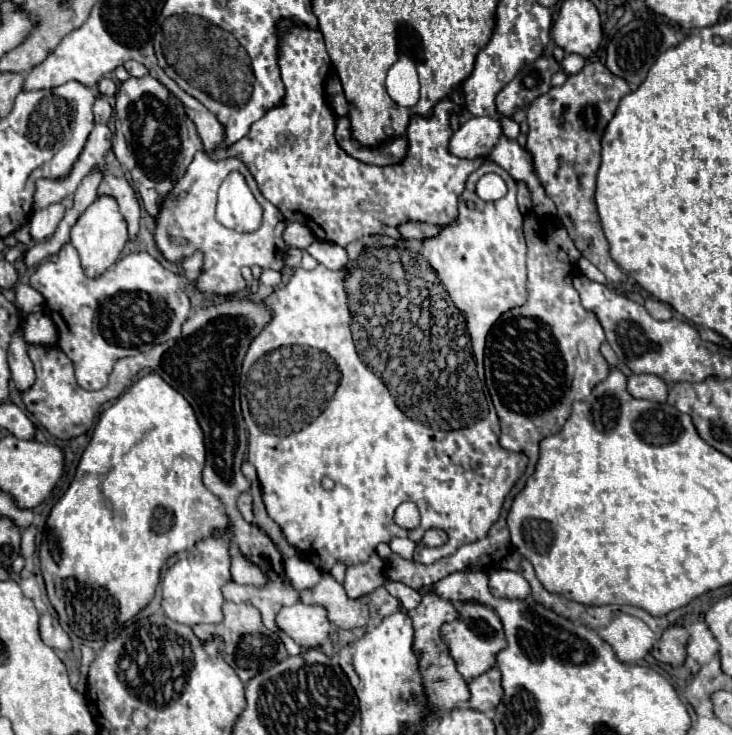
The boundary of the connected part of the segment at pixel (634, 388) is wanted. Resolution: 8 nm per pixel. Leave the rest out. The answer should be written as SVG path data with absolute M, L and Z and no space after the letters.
M630 375L628 391L632 397L648 401L666 401L668 397L666 383L658 375Z

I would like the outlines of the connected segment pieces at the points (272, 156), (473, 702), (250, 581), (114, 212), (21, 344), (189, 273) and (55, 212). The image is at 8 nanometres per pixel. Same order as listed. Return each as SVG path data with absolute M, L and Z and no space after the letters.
M282 21L278 27L280 27L280 61L278 61L278 65L282 71L282 81L286 85L286 97L284 97L282 105L266 111L266 115L260 121L256 121L250 127L248 135L242 137L238 143L234 143L226 149L216 149L214 153L210 153L210 157L212 159L224 159L224 157L242 159L248 165L250 173L254 175L262 195L272 205L276 205L280 209L280 213L286 217L286 221L298 221L298 223L306 225L316 235L316 239L332 241L340 247L346 247L364 235L378 235L386 225L398 227L408 221L424 221L430 225L446 227L446 225L456 223L458 197L466 187L468 175L474 173L482 165L484 159L498 163L516 181L528 183L528 187L532 189L532 205L534 205L536 215L540 215L540 217L554 217L556 215L554 203L546 197L546 193L534 173L530 153L524 147L520 147L516 141L510 141L502 135L498 145L486 157L478 157L478 159L460 159L448 151L448 141L452 137L450 115L454 115L458 111L458 105L452 103L450 99L440 101L434 107L432 117L414 115L410 119L410 127L406 133L410 147L408 147L408 155L406 155L404 163L390 165L390 167L376 167L376 165L360 163L354 157L346 155L334 139L336 115L330 109L328 99L324 99L324 95L326 95L324 93L324 79L330 71L330 57L324 47L322 33L312 31L308 27L298 27L290 21Z
M492 667L490 671L486 671L484 675L476 677L472 683L470 683L470 701L468 705L476 711L490 711L490 709L496 709L496 705L500 703L502 699L502 685L500 685L500 671L496 667Z
M236 545L230 547L230 555L232 555L232 577L236 583L252 585L252 587L266 585L266 573L260 567L256 567L254 563L250 563Z
M100 195L96 201L86 207L86 211L78 217L74 227L70 229L70 243L76 247L84 273L88 277L100 277L110 265L114 265L128 241L128 231L126 231L126 221L122 213L118 211L118 203L114 197Z
M16 329L14 339L10 341L10 347L8 347L8 363L18 391L26 391L34 383L34 367L30 363L30 357L26 355L26 349L28 349L28 343L22 339L22 329Z
M200 251L192 253L190 257L184 257L180 261L182 267L182 275L188 283L196 283L196 279L202 275L202 265L204 265L204 255Z
M60 203L34 211L34 215L30 217L30 237L34 241L44 241L44 239L52 237L52 233L56 231L58 223L64 217L64 211L66 209Z

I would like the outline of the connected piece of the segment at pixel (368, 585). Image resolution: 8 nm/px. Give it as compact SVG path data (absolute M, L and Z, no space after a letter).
M374 553L366 563L352 565L346 569L344 589L348 597L358 599L386 583L386 563Z

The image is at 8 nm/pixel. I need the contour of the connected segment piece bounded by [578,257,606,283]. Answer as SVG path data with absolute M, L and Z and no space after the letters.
M580 257L578 259L578 269L580 269L580 273L582 275L586 275L588 279L592 279L592 281L598 281L598 283L606 283L606 277L588 261L588 259L584 259L584 257Z

